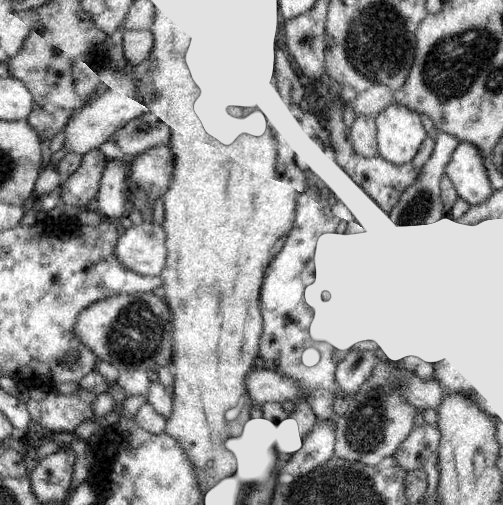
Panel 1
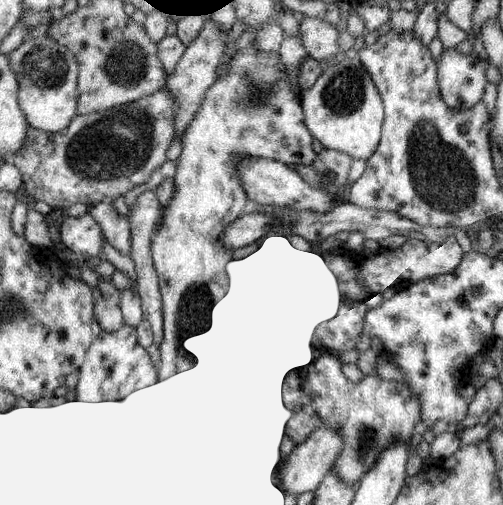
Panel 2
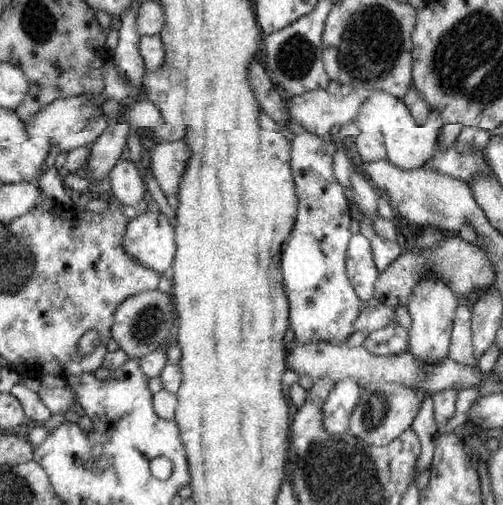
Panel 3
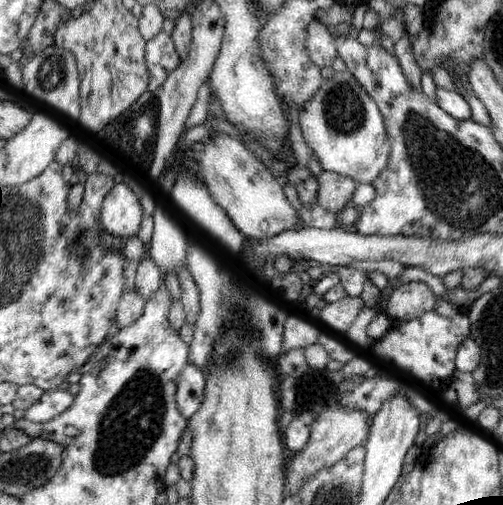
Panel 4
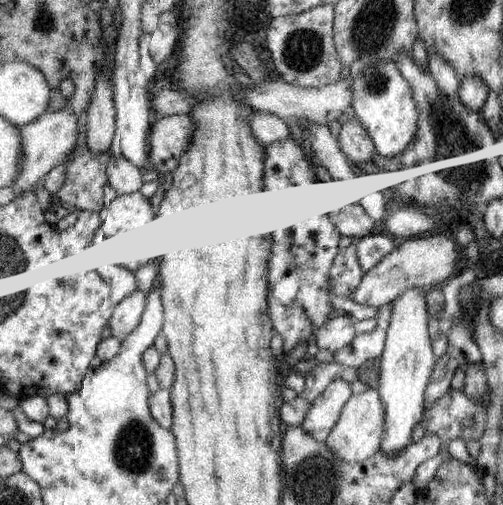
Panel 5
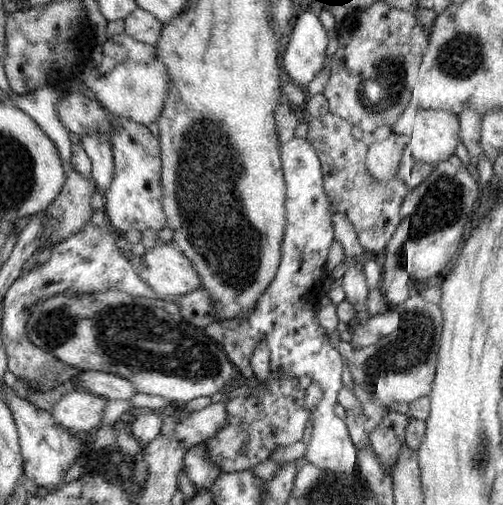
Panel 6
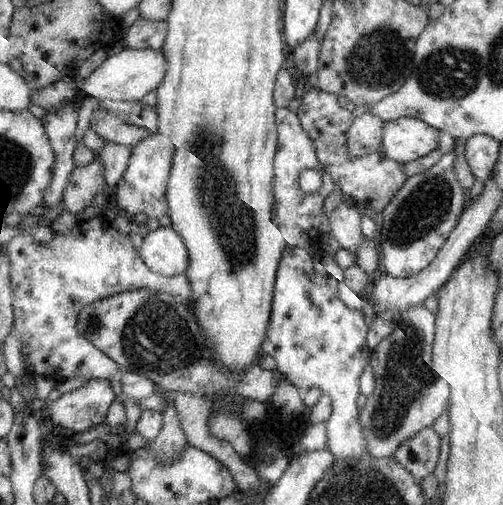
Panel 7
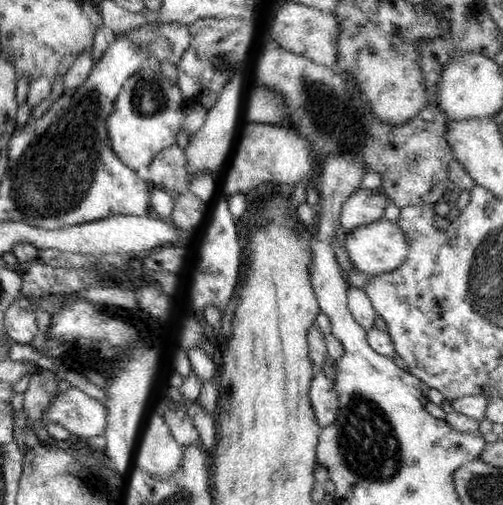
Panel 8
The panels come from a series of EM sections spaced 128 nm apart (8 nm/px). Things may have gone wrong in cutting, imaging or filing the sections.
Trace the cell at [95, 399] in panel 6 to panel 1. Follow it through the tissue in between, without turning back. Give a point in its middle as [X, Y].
[59, 413]

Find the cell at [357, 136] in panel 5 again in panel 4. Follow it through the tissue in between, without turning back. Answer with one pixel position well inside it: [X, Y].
[334, 193]

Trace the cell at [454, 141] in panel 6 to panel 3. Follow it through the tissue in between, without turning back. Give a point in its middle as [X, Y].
[411, 137]

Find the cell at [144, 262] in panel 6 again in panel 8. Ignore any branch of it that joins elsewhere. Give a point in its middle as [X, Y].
[374, 248]

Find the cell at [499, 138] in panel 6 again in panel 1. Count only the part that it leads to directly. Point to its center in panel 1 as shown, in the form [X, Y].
[465, 171]

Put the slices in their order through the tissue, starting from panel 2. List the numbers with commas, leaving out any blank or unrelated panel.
2, 4, 8, 5, 3, 1, 7, 6

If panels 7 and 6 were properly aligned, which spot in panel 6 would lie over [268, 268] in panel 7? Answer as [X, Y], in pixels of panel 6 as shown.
[261, 288]

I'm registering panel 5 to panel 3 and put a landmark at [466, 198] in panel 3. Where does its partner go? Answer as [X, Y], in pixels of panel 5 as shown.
[469, 194]

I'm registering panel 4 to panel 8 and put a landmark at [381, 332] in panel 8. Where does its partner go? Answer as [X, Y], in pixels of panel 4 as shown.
[125, 310]

